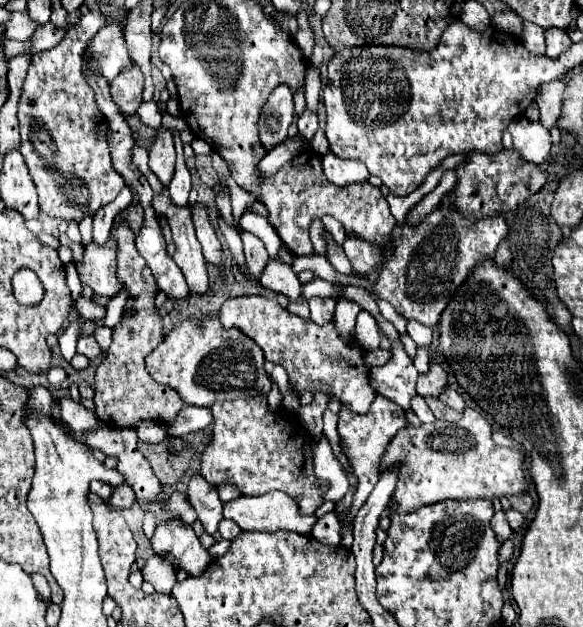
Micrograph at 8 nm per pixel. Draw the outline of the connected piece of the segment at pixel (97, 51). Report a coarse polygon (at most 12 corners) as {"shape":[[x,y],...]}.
{"shape":[[117,23],[97,31],[87,51],[113,81],[131,65]]}

